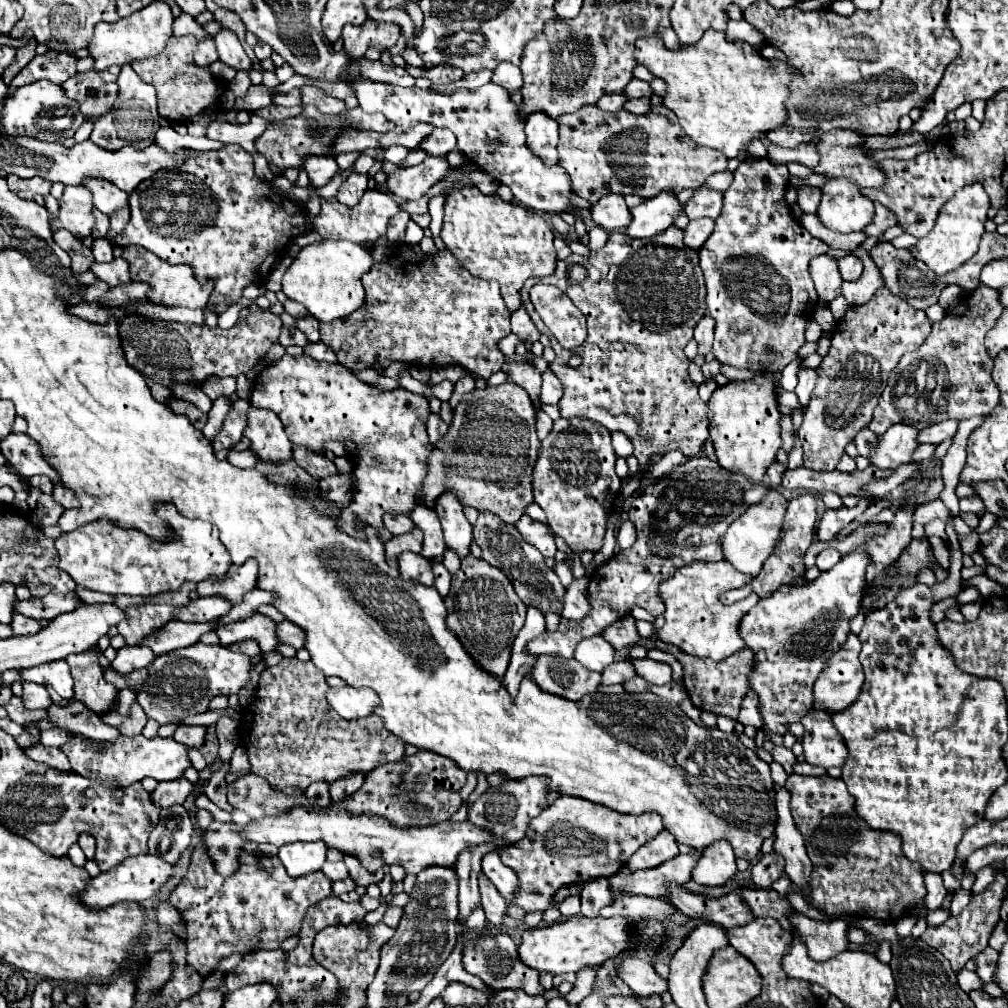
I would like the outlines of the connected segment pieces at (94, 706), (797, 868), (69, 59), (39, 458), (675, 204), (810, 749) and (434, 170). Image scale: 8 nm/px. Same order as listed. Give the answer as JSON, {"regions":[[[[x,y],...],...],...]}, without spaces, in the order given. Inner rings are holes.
{"regions":[[[[95,648],[79,656],[67,656],[65,660],[71,666],[71,676],[75,680],[75,698],[97,714],[103,712],[103,708],[111,708],[111,700],[115,700],[117,692],[117,688],[103,678],[99,652],[101,650]]],[[[775,784],[775,804],[777,804],[777,826],[775,826],[775,844],[773,850],[783,856],[785,860],[785,872],[789,874],[791,882],[803,888],[803,894],[807,894],[807,880],[811,874],[811,860],[805,852],[805,840],[801,832],[795,828],[791,806],[789,806],[789,792],[785,786]]],[[[45,52],[35,56],[35,60],[31,60],[31,64],[27,68],[23,68],[23,72],[19,72],[11,84],[11,90],[23,86],[23,84],[31,84],[35,80],[51,80],[53,84],[61,86],[67,78],[71,78],[77,72],[77,56],[73,54],[59,54],[59,52]]],[[[11,432],[11,436],[1,440],[1,452],[7,460],[11,460],[21,476],[31,478],[37,474],[45,474],[53,482],[59,482],[61,478],[59,472],[43,456],[39,444],[35,444],[35,440],[31,440],[27,434]]],[[[659,192],[657,196],[647,198],[639,206],[631,208],[633,220],[625,232],[631,238],[651,238],[665,232],[681,214],[681,210],[683,206],[673,192]]],[[[811,708],[803,718],[805,736],[803,736],[803,756],[805,762],[823,768],[841,768],[847,762],[847,746],[841,740],[843,736],[833,724],[833,714],[827,710]]],[[[429,156],[419,166],[401,168],[387,176],[387,188],[401,200],[417,200],[427,194],[427,190],[439,182],[449,172],[449,162],[445,158]]]]}

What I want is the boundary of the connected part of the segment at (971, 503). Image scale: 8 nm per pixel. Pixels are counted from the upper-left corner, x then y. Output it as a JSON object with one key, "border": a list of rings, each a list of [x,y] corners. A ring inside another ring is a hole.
{"border":[[[969,496],[969,498],[961,498],[959,500],[959,506],[961,506],[961,512],[973,512],[973,514],[979,514],[979,512],[987,512],[983,500],[979,496]]]}

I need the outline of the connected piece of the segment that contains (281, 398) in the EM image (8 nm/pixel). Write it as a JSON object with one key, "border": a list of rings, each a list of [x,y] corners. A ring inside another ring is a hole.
{"border":[[[285,354],[281,360],[265,368],[253,386],[251,406],[271,410],[279,416],[285,426],[287,438],[297,444],[305,446],[317,454],[325,454],[325,442],[341,440],[353,454],[347,454],[353,462],[353,476],[355,476],[355,494],[349,506],[341,510],[337,518],[337,528],[347,532],[349,536],[367,540],[365,528],[371,526],[377,530],[379,540],[385,544],[393,538],[393,534],[383,524],[383,514],[411,514],[417,506],[417,498],[423,488],[423,480],[427,476],[427,458],[431,456],[433,448],[427,440],[427,418],[431,414],[429,402],[421,394],[413,394],[409,390],[379,390],[371,384],[361,382],[351,370],[343,368],[341,364],[317,362],[309,356],[289,356]]]}

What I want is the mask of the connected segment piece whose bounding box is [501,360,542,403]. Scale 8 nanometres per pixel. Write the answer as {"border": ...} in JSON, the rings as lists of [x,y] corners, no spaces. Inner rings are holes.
{"border":[[[521,360],[521,362],[505,363],[501,370],[508,374],[507,382],[519,384],[534,403],[539,400],[542,379],[539,370],[533,364]]]}

